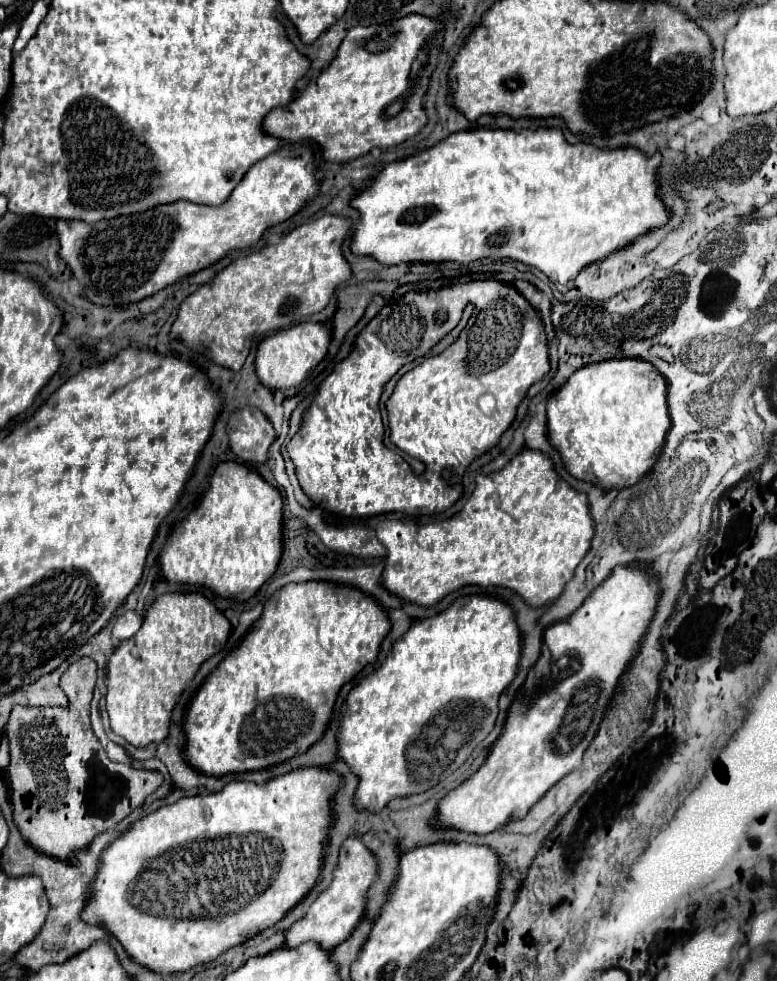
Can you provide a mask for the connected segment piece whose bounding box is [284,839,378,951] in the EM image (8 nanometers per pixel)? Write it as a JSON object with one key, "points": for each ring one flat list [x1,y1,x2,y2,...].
{"points":[[346,839,338,853,338,865,334,869,330,885,318,895,318,899,310,905,306,915,288,927,288,931,284,933,284,947,294,949,306,941,314,941,322,949,332,951,336,945,348,939,348,935,364,915,364,903,366,903,364,895,370,883,376,879,376,875,378,865,372,853,358,839]]}

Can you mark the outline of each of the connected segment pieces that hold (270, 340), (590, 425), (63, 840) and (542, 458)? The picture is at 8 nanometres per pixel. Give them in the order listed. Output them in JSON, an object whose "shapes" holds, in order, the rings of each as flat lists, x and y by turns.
{"shapes":[[[300,323,290,329,282,329,260,341,256,351,256,375,268,389,288,389,300,385,306,375,324,359,330,343,330,329,324,323]],[[610,359,590,363,572,373,564,387,560,387,548,401,548,439,560,453,566,471,582,481,588,481,600,489,624,489,638,483,656,459,660,457,666,431,670,427,670,411,666,403,666,381,642,359]],[[80,657,78,661,74,661,62,675,60,679,60,687,66,693,70,705,66,709,62,707,14,707,10,713,10,719,4,727,4,735,8,739,8,749,10,749,10,765,8,765,8,779,10,779,10,801,12,801,12,809,14,809,14,819,16,819,16,827,20,829,22,837,40,853,52,855,56,859,70,859,74,855,76,849,86,849,88,843,94,839,96,833,114,827,118,821,122,821,124,817,128,817,136,807,140,807,146,797,150,793,154,793,158,789,158,785,162,783,162,775,158,771,148,771,148,769,134,769,132,765,120,765,112,759,108,759,106,751,102,749,100,741,96,739,96,735,92,733,90,727,90,699,92,699,92,691,94,691,94,683,96,683,96,661,92,657]],[[524,449,512,457,504,469,490,475,478,475,474,493,454,517,420,525,416,525,414,519,386,519,378,525,376,535,386,547,382,583,390,595,428,609,450,591,464,585,498,585,520,595,528,607,544,607,560,597,564,585,572,579,576,565,590,549,594,521,590,517,586,493,580,493,562,481,546,455]]]}

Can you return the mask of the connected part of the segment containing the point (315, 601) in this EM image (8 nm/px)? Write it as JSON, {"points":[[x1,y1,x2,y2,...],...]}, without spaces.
{"points":[[304,581,304,583,288,583,282,589,278,589,264,605,264,613,262,617,250,627,250,631,244,635,244,639,230,651,228,657,222,659,222,663,218,663,218,667,204,679,204,683,196,689,194,697,188,703,188,711,184,717,184,733,186,733,186,747,184,747,184,759,188,759,188,765,194,767,196,771,204,773,204,775,212,775,212,777,224,777,228,773,244,773,244,771,260,771,260,769,268,769,272,765,278,765,294,755,300,755,304,751,310,749,310,745,314,745,326,731,330,717,332,717,332,709,334,709,334,701,338,697,338,691,344,683,352,681,368,663,376,661,378,657,378,649,382,639,386,637,386,633,390,631,390,621,384,613,384,609,378,605,376,599,372,599,370,595,348,587,348,585,340,585,334,581]]}

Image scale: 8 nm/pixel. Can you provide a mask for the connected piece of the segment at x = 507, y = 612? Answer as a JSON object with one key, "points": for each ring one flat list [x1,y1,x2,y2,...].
{"points":[[472,595,472,597,460,597,456,599,446,611,442,611,440,615,434,615,430,619,424,621,414,621,410,625,410,629,394,641,388,657,384,659,384,663,372,671,370,675,366,675,344,699,342,709,340,709,340,725,338,725,338,757,350,767,350,771,358,777,358,787,354,793,354,807,358,811,370,811,370,813,380,813,388,801,392,801,394,797,408,797,414,793,424,793,432,787,436,787,440,781,444,781,452,771,456,771,472,753,472,749,494,729,496,717,498,717,498,697,500,693,510,685,510,681,516,675,518,669,518,661,520,661,520,631,514,619,512,609,502,603,500,599,494,597,484,597,484,595]]}

